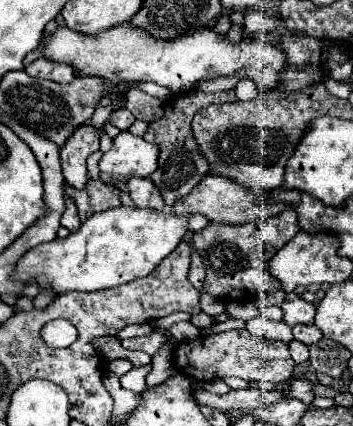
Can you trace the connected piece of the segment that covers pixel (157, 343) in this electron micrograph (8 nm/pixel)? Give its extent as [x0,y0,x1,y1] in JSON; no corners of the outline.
[120,333,163,355]

